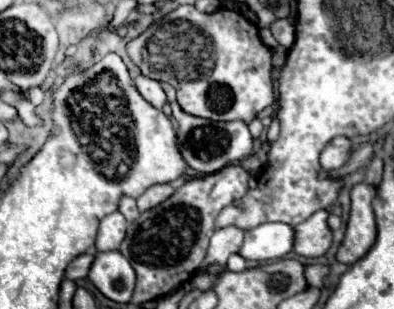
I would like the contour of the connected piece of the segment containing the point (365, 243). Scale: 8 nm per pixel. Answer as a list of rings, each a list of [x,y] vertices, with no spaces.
[[[365,182],[353,186],[351,190],[351,216],[347,222],[345,240],[337,252],[337,260],[347,266],[361,260],[375,244],[377,228],[371,208],[373,196],[375,196],[375,188]]]

